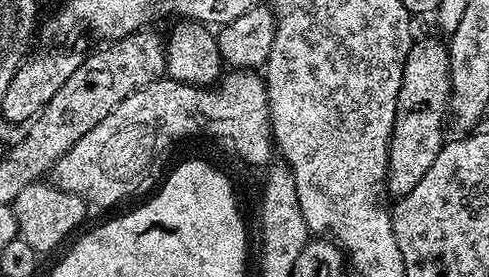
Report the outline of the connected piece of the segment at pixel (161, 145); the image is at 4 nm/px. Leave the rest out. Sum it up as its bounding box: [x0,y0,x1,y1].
[48,69,272,207]

